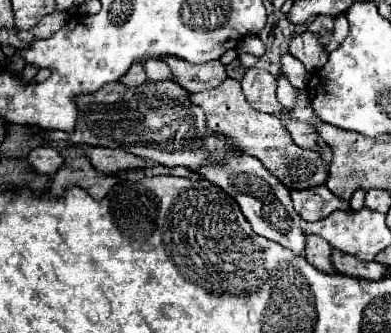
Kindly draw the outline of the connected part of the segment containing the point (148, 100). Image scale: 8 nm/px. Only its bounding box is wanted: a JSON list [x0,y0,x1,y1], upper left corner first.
[49,81,305,255]

